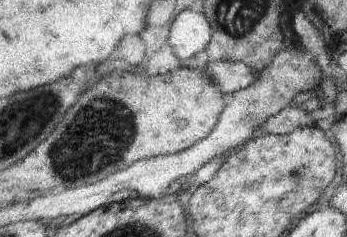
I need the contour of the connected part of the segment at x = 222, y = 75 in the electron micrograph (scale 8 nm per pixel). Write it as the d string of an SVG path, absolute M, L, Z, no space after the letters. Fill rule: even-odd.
M209 61L204 67L204 75L212 79L216 85L223 89L226 97L242 89L250 87L259 77L244 62Z

